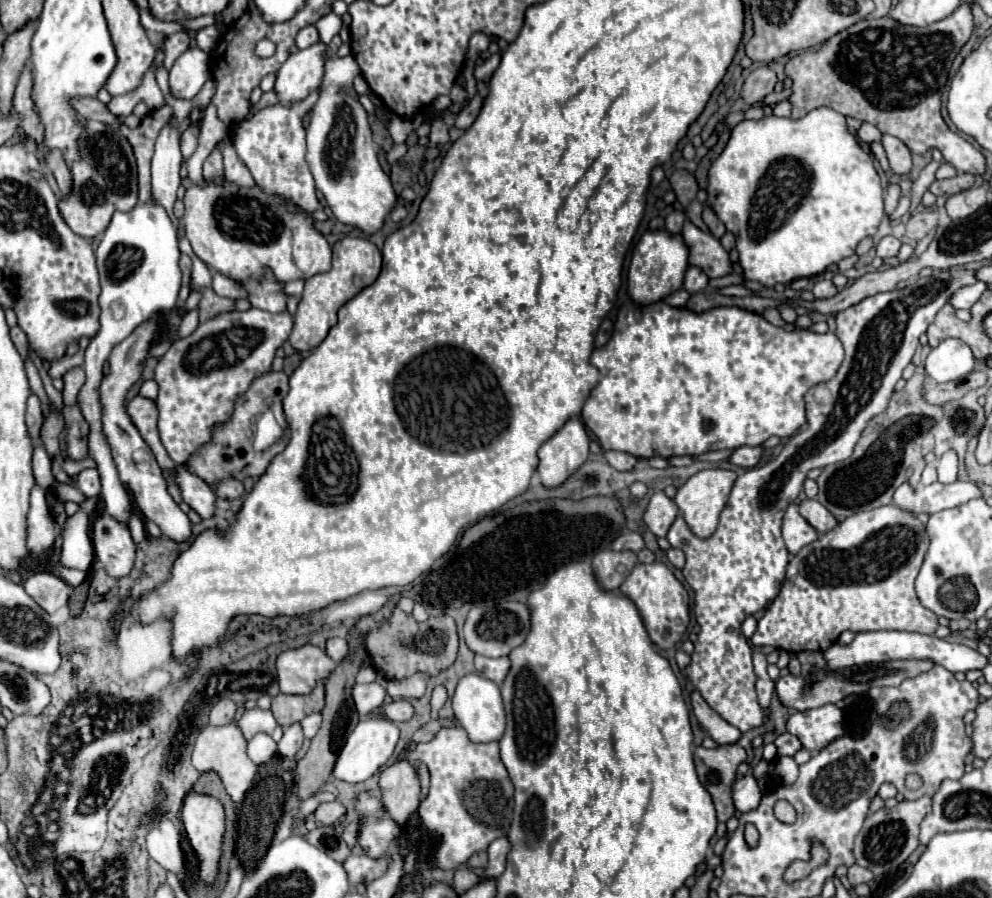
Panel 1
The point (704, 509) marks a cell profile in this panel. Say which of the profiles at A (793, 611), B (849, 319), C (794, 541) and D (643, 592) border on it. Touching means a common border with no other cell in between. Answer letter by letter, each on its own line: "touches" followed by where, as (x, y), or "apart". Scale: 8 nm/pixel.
A: apart
B: touches (718, 517)
C: apart
D: apart

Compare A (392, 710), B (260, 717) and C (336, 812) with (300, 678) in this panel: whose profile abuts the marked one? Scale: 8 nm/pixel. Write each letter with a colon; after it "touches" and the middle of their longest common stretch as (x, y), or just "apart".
A: apart
B: apart
C: apart

